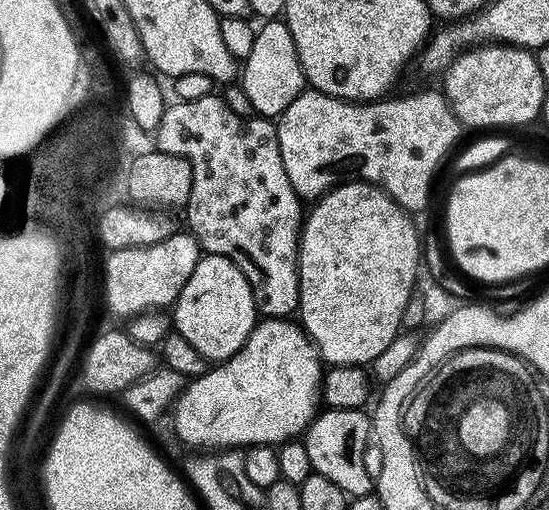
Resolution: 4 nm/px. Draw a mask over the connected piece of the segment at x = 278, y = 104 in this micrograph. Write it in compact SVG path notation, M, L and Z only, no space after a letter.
M268 18L255 29L256 37L250 54L242 60L242 71L238 76L238 84L244 88L246 97L256 111L256 115L265 118L278 118L298 98L298 94L306 91L306 81L302 62L298 62L298 49L294 46L294 38L288 25L280 18Z

